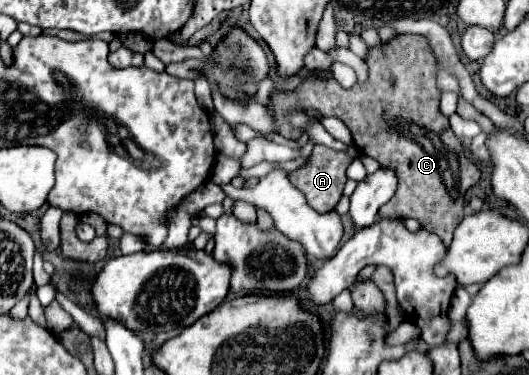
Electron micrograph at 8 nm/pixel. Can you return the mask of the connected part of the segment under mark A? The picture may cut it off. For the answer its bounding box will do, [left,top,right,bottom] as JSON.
[289,144,353,212]

